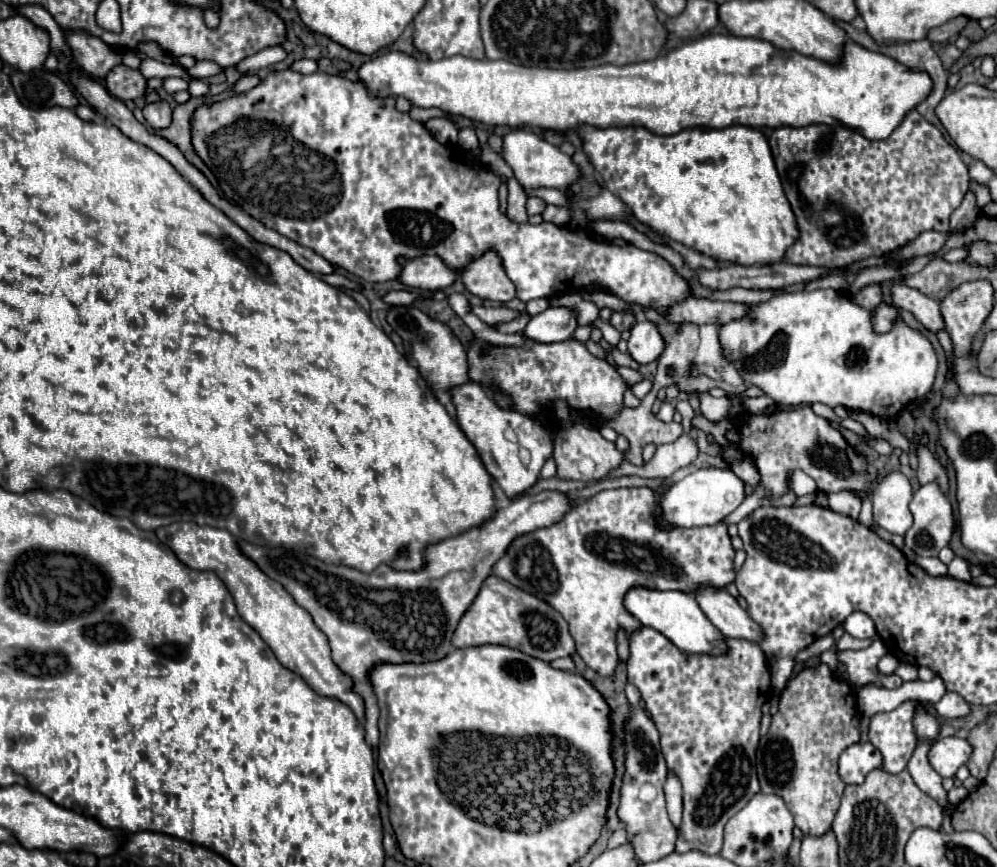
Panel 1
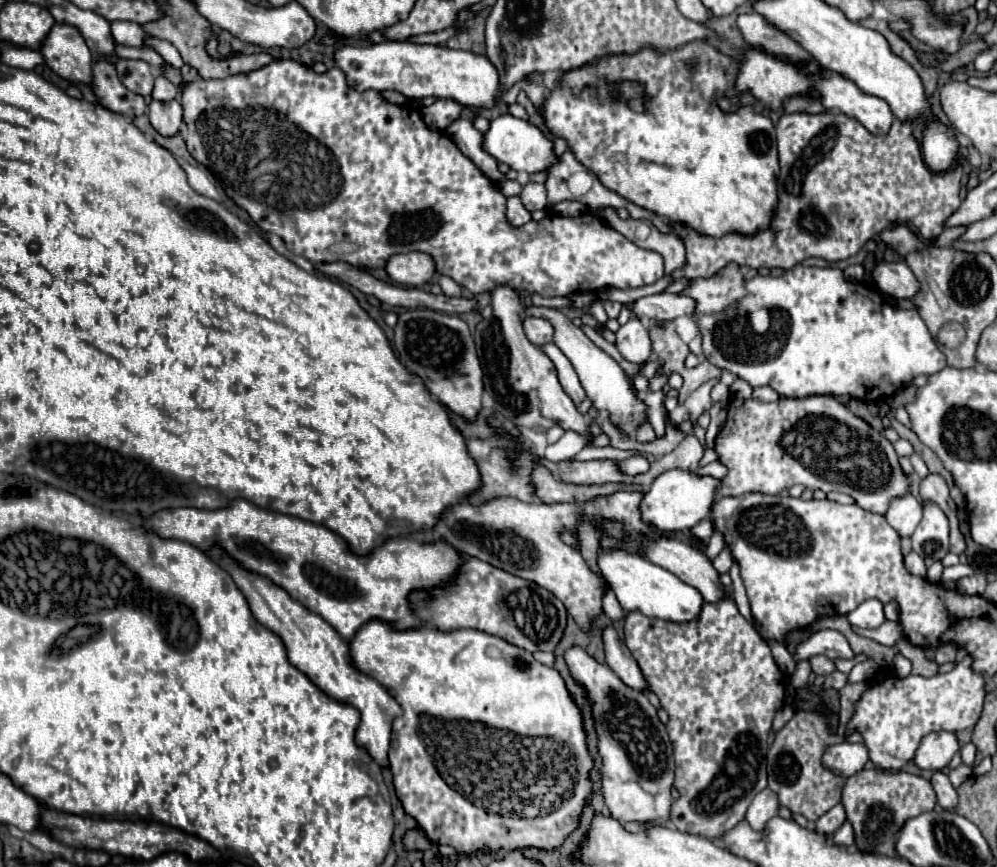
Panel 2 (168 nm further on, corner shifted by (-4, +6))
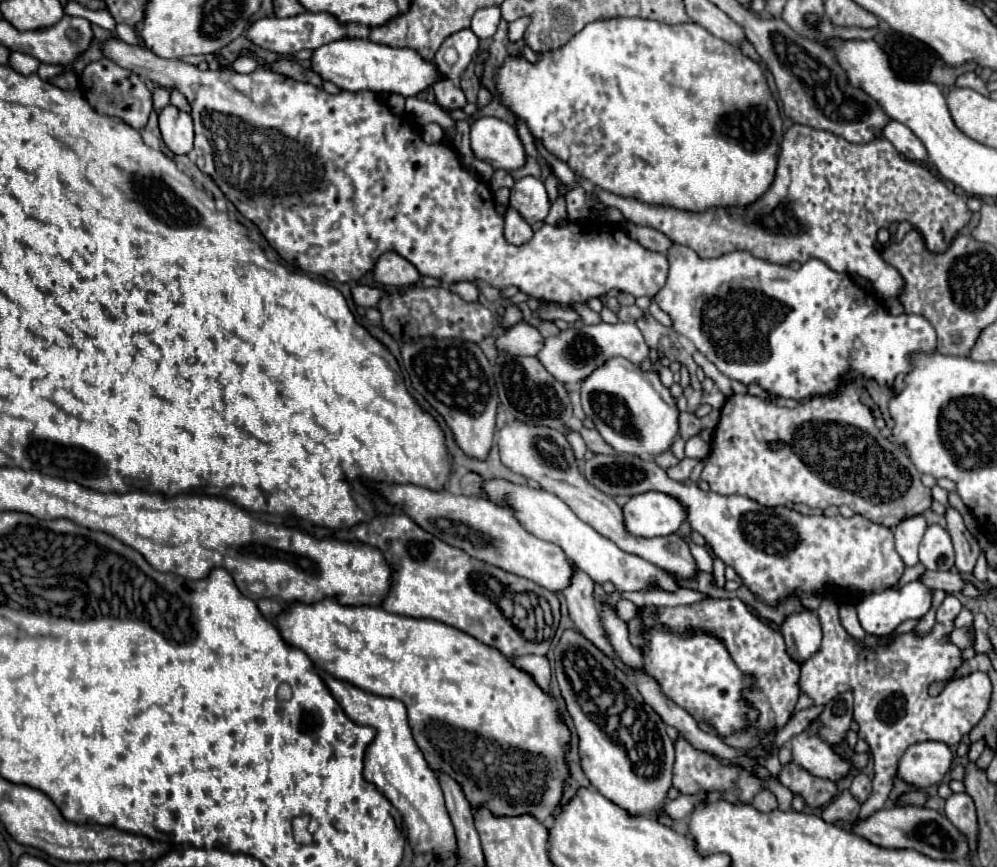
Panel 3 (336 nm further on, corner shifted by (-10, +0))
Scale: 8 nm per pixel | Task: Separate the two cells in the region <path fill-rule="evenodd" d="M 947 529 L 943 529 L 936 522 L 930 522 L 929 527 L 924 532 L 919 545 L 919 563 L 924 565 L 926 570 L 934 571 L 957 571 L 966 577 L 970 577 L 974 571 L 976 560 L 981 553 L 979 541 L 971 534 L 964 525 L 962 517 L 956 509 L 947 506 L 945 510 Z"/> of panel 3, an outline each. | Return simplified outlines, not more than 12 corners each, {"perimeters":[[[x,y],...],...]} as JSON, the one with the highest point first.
{"perimeters":[[[947,506],[954,571],[970,577],[981,553],[979,541],[956,509]],[[930,522],[919,545],[926,570],[951,571],[955,552],[947,529]]]}

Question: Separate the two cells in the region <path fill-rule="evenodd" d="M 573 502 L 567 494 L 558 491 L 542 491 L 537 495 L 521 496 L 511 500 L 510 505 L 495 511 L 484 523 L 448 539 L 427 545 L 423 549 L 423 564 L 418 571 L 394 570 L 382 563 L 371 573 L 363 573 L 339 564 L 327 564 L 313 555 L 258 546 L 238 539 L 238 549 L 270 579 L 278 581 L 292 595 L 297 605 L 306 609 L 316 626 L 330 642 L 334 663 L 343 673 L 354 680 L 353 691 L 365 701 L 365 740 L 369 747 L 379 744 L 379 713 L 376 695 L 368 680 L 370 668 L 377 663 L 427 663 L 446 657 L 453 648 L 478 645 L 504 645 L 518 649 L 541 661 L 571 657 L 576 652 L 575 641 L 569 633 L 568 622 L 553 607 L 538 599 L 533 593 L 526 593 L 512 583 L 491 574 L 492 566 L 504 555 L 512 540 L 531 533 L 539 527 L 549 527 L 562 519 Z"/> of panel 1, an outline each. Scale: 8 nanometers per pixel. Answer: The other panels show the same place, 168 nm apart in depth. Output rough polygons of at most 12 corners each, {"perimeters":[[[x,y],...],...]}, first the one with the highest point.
{"perimeters":[[[542,491],[423,549],[418,571],[238,549],[306,609],[365,701],[377,663],[427,663],[512,540],[573,502]],[[493,574],[453,648],[504,645],[547,662],[576,652],[568,622]]]}

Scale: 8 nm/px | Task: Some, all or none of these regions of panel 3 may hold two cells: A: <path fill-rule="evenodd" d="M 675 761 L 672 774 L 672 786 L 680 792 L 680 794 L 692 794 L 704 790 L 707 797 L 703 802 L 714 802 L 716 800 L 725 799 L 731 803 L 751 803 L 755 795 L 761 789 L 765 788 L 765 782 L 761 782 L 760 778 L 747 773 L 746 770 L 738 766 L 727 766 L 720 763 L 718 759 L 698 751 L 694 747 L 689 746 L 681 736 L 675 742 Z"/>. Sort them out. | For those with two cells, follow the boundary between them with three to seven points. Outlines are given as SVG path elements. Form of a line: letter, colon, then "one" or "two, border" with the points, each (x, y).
A: one

